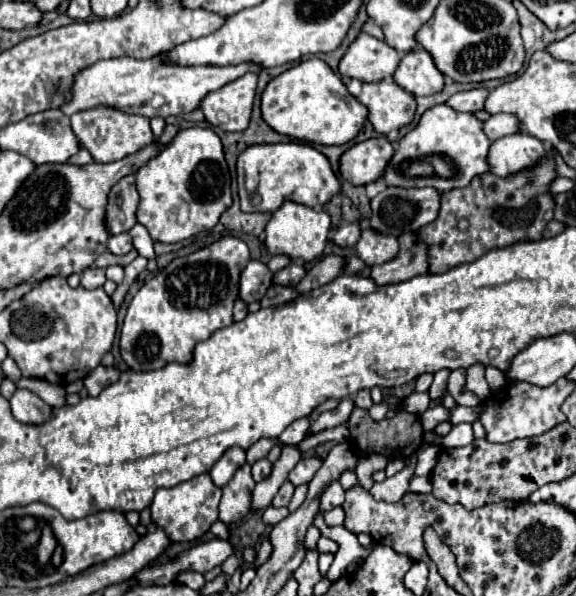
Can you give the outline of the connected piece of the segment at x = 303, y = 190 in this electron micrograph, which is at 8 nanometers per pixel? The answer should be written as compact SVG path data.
M301 142L255 144L241 152L237 158L237 186L243 212L275 212L287 200L311 208L325 206L341 192L339 178L335 176L327 156Z

